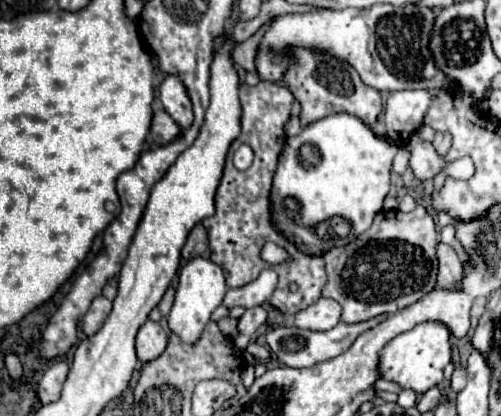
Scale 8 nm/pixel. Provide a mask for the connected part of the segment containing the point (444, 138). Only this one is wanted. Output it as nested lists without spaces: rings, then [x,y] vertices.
[[[437,132],[437,134],[435,134],[435,140],[433,140],[433,146],[435,146],[437,154],[445,156],[447,150],[451,148],[451,136],[449,136],[447,132]]]

